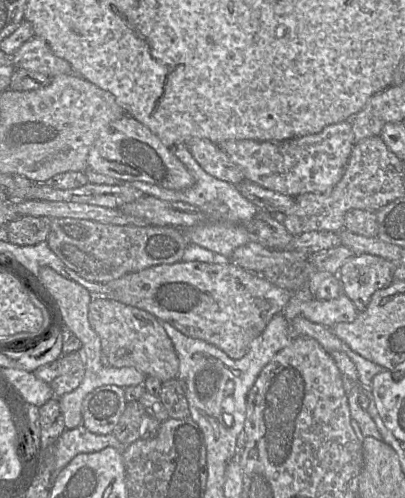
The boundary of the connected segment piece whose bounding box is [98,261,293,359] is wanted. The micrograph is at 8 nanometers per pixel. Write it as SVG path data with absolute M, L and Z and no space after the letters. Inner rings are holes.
M190 261L190 262L176 262L173 264L161 264L157 266L152 266L141 270L139 272L129 273L126 274L116 280L113 280L109 283L102 283L108 284L109 288L111 289L111 296L98 296L98 297L113 297L115 300L133 306L142 310L149 312L150 314L154 315L159 321L164 321L170 323L173 327L179 330L186 336L203 340L207 343L210 343L224 353L226 353L232 359L240 359L244 355L247 354L249 350L250 343L257 338L266 328L269 321L277 314L282 313L284 308L286 307L287 303L291 299L293 293L279 288L270 282L268 282L262 275L249 272L237 265L233 262L229 261L226 264L211 264L211 263L204 263L200 261Z

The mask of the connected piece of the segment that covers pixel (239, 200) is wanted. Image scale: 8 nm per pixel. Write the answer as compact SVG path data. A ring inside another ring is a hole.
M178 145L173 148L172 152L194 177L195 183L192 187L185 190L170 190L142 181L123 182L122 185L130 185L145 195L160 200L188 203L199 208L208 221L219 220L216 223L203 223L180 230L183 230L189 243L197 244L230 260L236 248L253 240L252 220L258 208L239 192L237 186L207 173L195 160L186 145Z

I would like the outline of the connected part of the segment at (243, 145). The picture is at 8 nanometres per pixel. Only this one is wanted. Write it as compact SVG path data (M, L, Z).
M351 119L331 124L320 132L284 141L229 140L218 145L238 165L246 180L260 186L296 197L305 193L324 193L330 190L342 177L354 146Z

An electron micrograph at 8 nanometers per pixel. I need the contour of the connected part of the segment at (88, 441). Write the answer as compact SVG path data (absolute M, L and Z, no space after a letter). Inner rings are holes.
M83 425L66 429L53 443L54 471L60 473L78 454L97 452L105 447L113 447L122 453L126 446L112 433L95 434Z

